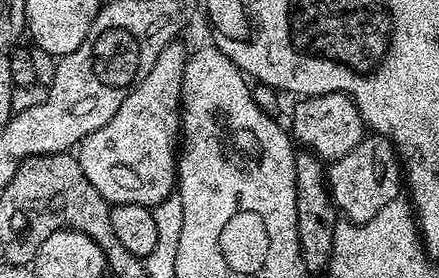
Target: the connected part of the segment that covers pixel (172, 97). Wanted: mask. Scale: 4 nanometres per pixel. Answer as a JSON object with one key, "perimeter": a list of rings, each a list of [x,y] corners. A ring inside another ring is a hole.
{"perimeter":[[[176,40],[163,47],[151,71],[130,89],[119,111],[103,127],[88,133],[76,150],[83,175],[91,179],[91,187],[110,206],[139,203],[152,207],[174,196],[181,133],[181,88],[187,56],[187,49],[181,44]]]}

